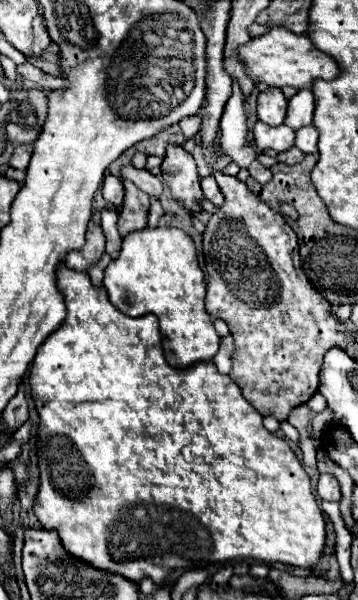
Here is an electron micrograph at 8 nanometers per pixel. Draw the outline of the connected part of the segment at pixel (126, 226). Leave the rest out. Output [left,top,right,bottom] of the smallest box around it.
[118,180,150,236]

